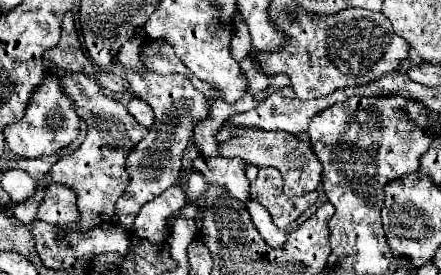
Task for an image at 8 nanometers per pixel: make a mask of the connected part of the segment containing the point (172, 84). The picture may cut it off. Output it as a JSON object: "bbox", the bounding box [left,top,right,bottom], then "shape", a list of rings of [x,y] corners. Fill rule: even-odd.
{"bbox":[115,69,211,227],"shape":[[[127,69],[127,81],[131,85],[133,95],[151,105],[155,113],[155,123],[149,135],[127,157],[127,171],[131,175],[131,183],[123,197],[119,199],[119,203],[115,205],[119,217],[117,221],[121,227],[131,227],[139,209],[175,183],[181,169],[183,149],[187,147],[193,135],[193,127],[207,117],[207,109],[211,103],[203,93],[195,91],[191,81],[183,79],[183,75],[155,75],[151,71],[135,73]]]}

